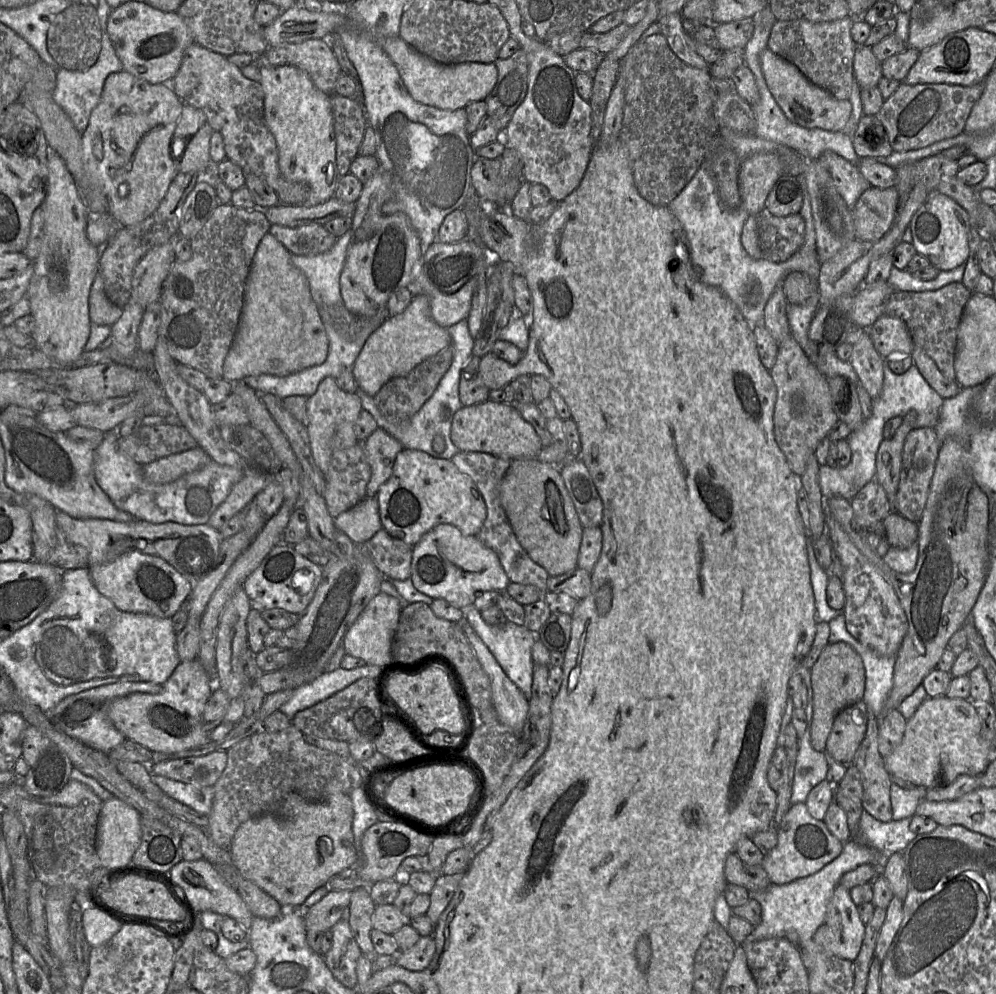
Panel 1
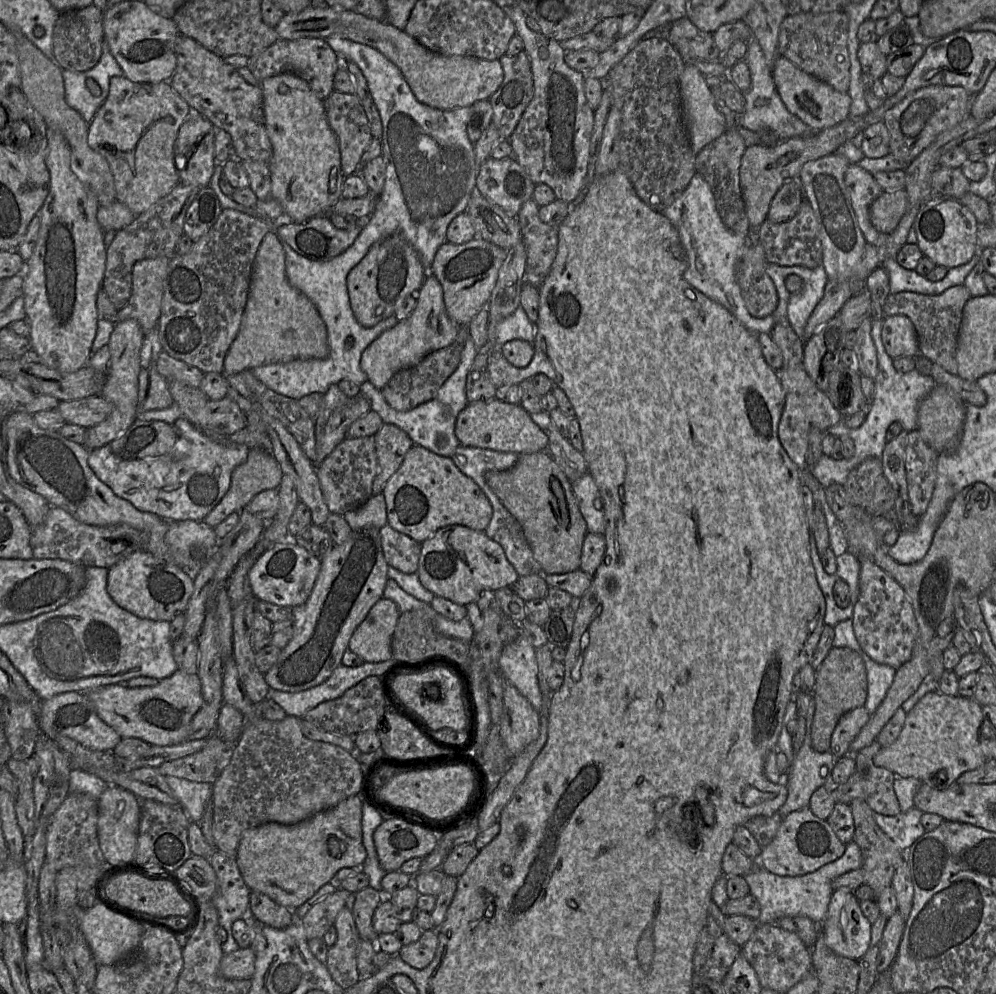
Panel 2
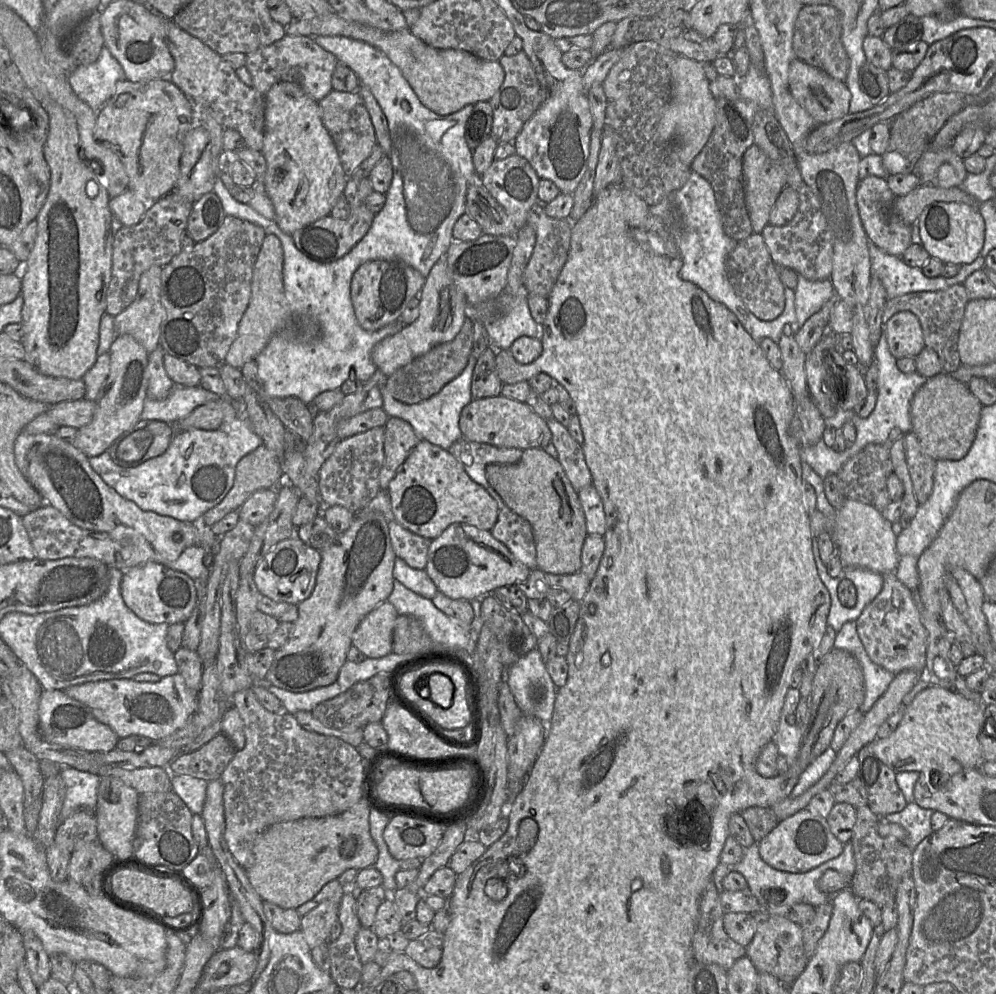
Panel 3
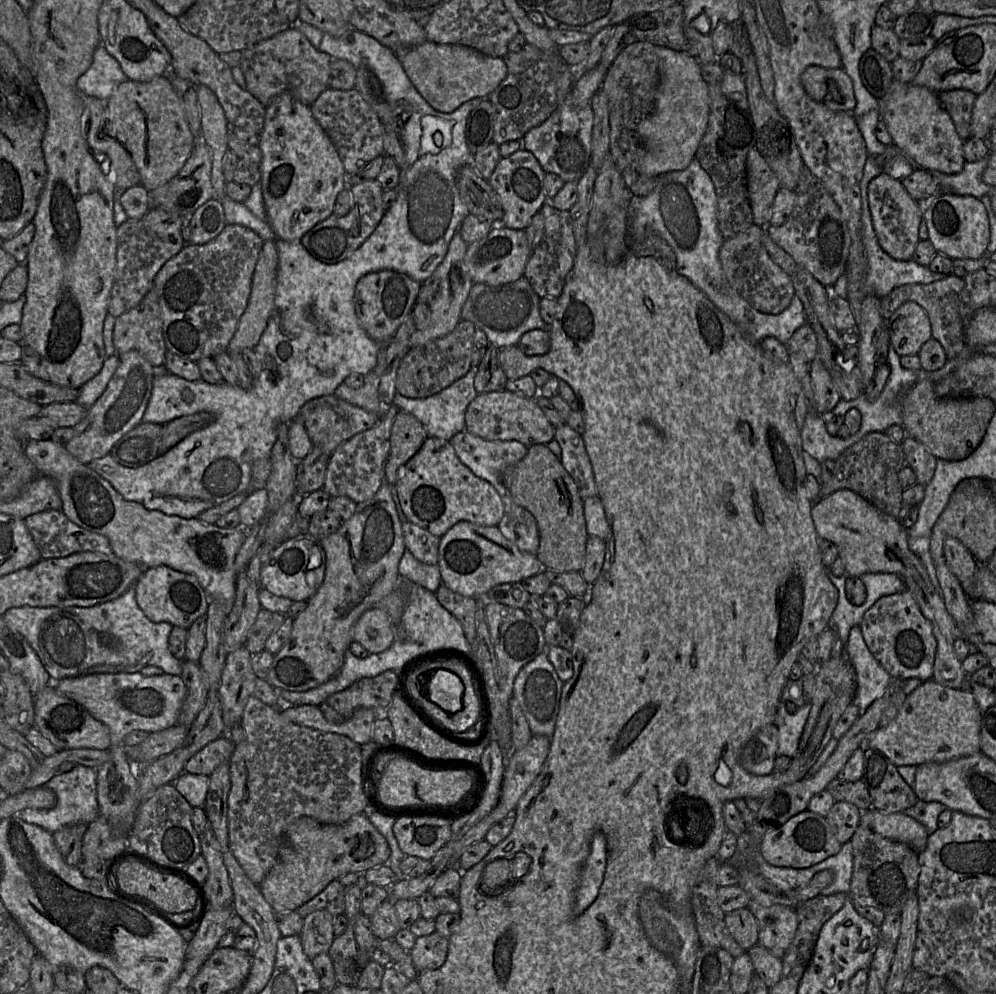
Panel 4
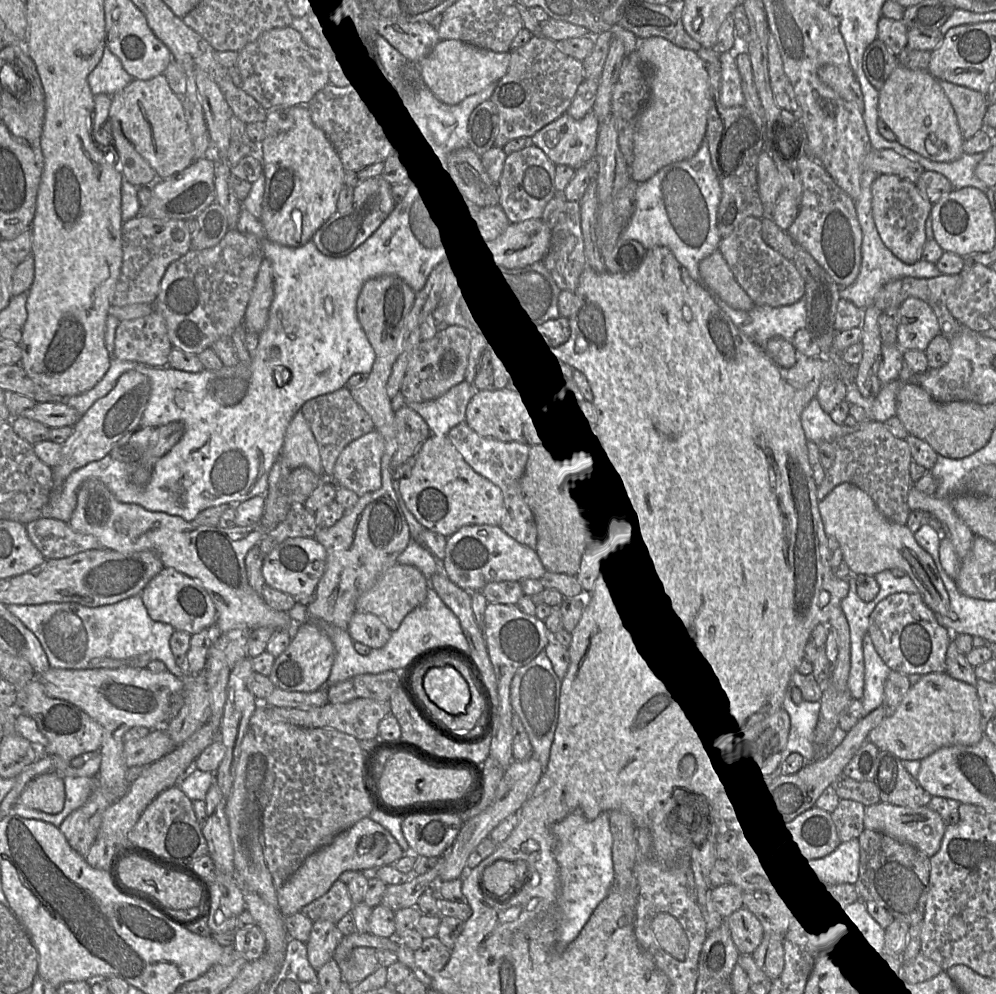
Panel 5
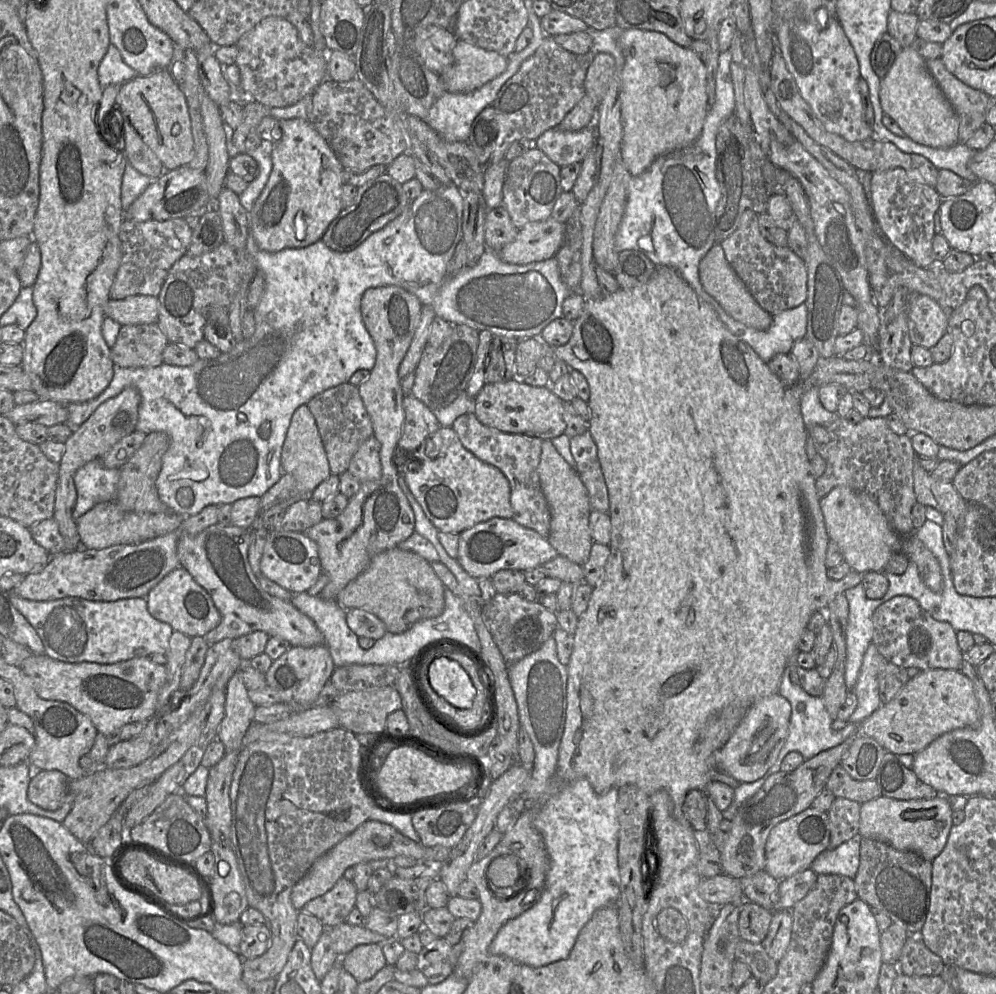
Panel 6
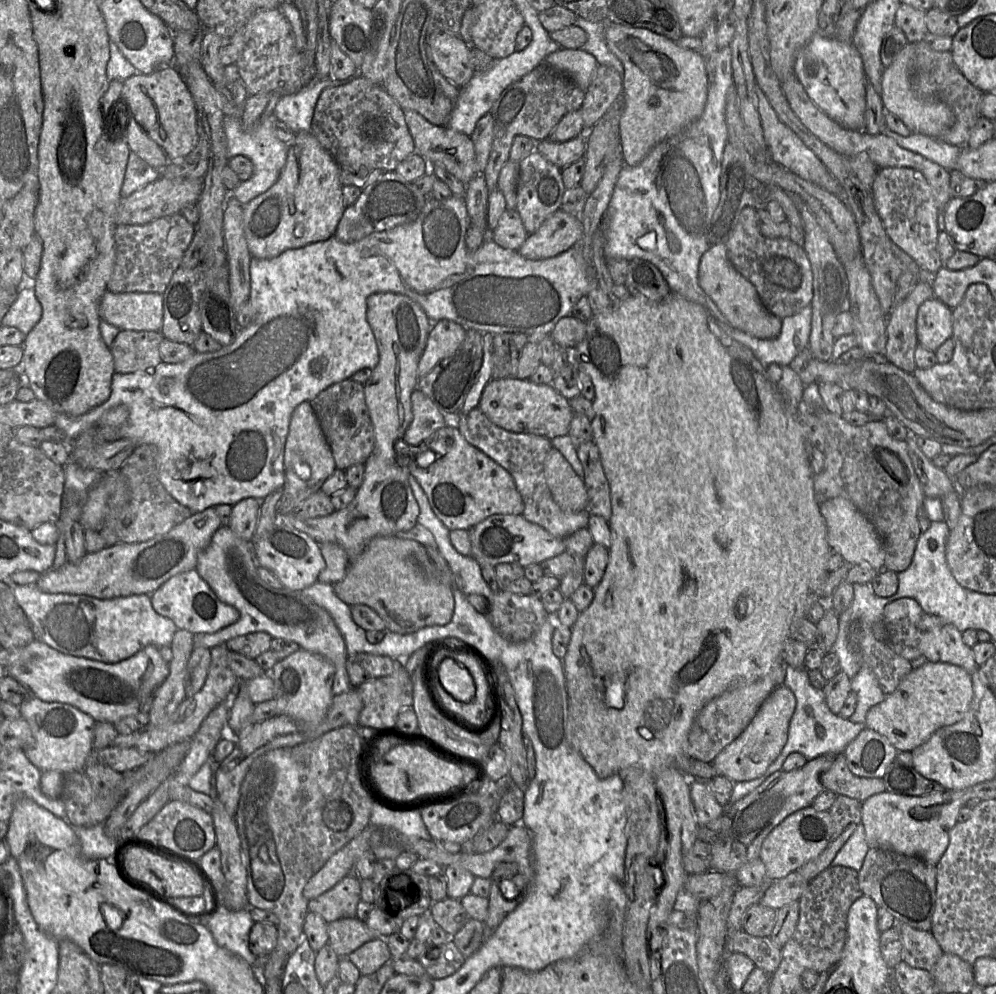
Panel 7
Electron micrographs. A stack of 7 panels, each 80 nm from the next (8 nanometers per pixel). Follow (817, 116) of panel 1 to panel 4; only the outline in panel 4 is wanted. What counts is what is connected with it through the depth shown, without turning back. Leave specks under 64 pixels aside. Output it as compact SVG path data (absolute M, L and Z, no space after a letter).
M809 66L801 75L806 93L833 111L851 112L856 106L853 83L842 67Z

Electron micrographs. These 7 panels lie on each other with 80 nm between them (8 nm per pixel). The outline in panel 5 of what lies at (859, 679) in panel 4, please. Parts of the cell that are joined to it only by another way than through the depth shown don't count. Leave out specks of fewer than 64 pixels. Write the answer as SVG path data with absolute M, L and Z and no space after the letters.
M868 634L863 638L864 689L862 717L882 705L884 686L891 669L879 656Z

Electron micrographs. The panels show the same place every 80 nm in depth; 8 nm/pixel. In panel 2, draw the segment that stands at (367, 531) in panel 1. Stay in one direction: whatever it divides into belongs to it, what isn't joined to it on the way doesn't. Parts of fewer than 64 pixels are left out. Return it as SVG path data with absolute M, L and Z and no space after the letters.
M383 493L372 495L363 505L343 516L353 531L366 526L384 527L387 524L387 511Z

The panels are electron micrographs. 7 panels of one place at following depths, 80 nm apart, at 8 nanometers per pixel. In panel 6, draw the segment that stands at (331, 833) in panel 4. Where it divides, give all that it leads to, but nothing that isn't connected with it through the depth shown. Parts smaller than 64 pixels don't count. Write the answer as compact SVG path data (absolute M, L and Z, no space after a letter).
M369 819L313 863L307 873L293 886L291 902L297 910L302 910L308 902L332 889L336 882L343 877L347 868L359 863L393 860L398 856L425 861L425 853L426 847L420 842L407 838L391 825Z

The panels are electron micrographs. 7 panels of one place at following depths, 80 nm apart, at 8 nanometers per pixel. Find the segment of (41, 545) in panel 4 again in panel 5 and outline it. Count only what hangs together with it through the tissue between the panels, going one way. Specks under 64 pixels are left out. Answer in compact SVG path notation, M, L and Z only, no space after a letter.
M44 516L26 524L33 544L46 559L64 558L90 549L99 549L99 541L92 535L74 530L69 523Z

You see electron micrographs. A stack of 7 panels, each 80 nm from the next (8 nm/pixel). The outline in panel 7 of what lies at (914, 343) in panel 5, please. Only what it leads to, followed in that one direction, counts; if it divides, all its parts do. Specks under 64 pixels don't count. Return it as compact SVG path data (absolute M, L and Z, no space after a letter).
M934 297L918 309L916 319L918 343L935 352L947 339L952 338L952 309Z

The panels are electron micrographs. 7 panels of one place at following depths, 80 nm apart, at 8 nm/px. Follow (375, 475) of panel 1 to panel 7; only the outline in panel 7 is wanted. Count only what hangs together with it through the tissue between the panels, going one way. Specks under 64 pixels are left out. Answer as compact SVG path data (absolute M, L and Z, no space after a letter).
M416 388L411 394L413 419L405 431L403 440L416 447L435 431L449 424L448 415L442 413L436 404Z

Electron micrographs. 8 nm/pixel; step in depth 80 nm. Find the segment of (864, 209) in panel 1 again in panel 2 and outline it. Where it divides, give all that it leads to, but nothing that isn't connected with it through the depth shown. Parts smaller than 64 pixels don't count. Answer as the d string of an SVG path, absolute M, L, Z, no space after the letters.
M883 191L869 208L870 221L878 232L890 234L896 229L907 207L906 191Z

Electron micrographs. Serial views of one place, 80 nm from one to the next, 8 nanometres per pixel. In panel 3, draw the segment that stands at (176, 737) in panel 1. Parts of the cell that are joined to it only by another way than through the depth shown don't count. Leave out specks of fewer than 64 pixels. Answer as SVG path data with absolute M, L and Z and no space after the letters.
M179 672L155 683L111 679L77 684L63 691L87 706L93 716L108 725L118 738L141 735L150 738L153 743L180 729L198 706L198 694L186 685Z

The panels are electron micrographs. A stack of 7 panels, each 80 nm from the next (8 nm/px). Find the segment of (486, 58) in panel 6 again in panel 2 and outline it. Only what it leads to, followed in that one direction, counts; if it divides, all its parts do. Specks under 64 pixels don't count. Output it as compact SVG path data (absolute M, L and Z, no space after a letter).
M309 7L299 13L285 14L275 26L279 40L322 38L337 35L377 49L401 71L416 99L429 107L451 110L489 100L504 78L498 59L485 60L472 56L444 56L418 43L404 30L367 18L350 10L335 7Z

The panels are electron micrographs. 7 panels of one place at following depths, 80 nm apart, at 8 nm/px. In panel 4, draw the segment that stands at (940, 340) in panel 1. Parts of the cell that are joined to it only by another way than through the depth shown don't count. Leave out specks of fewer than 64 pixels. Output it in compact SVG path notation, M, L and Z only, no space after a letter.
M948 275L945 279L930 284L905 284L893 289L887 296L880 299L880 311L887 322L904 303L913 301L927 313L932 338L943 347L947 359L957 357L965 347L964 323L959 314L960 294L965 287L964 278Z

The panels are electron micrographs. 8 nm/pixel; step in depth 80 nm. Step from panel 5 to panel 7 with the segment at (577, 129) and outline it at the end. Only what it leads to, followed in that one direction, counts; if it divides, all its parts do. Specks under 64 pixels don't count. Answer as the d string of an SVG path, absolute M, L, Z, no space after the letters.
M579 135L564 142L556 142L546 138L538 141L534 150L563 169L585 155L586 135Z

